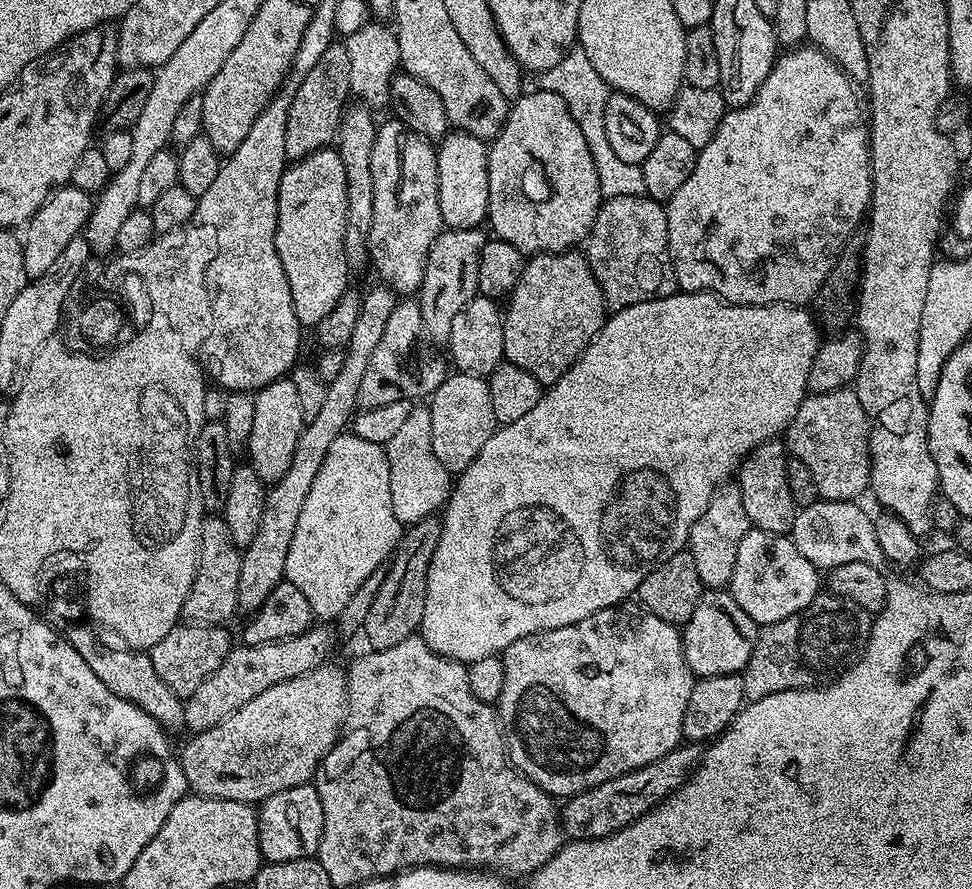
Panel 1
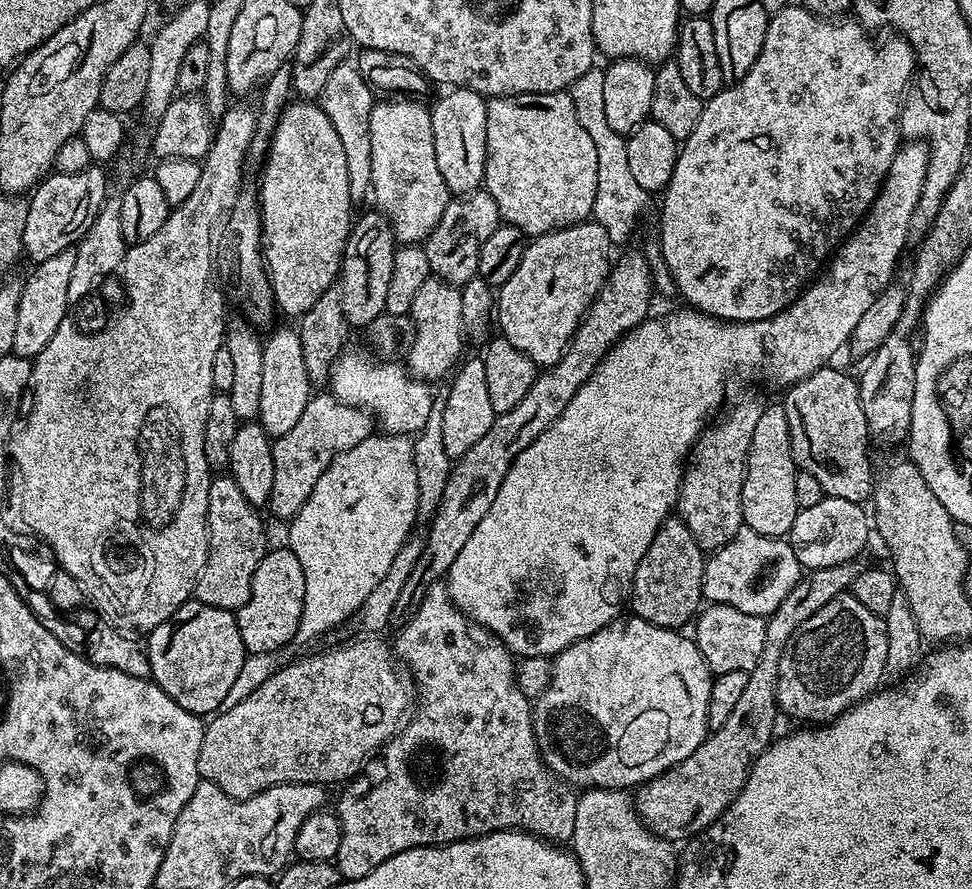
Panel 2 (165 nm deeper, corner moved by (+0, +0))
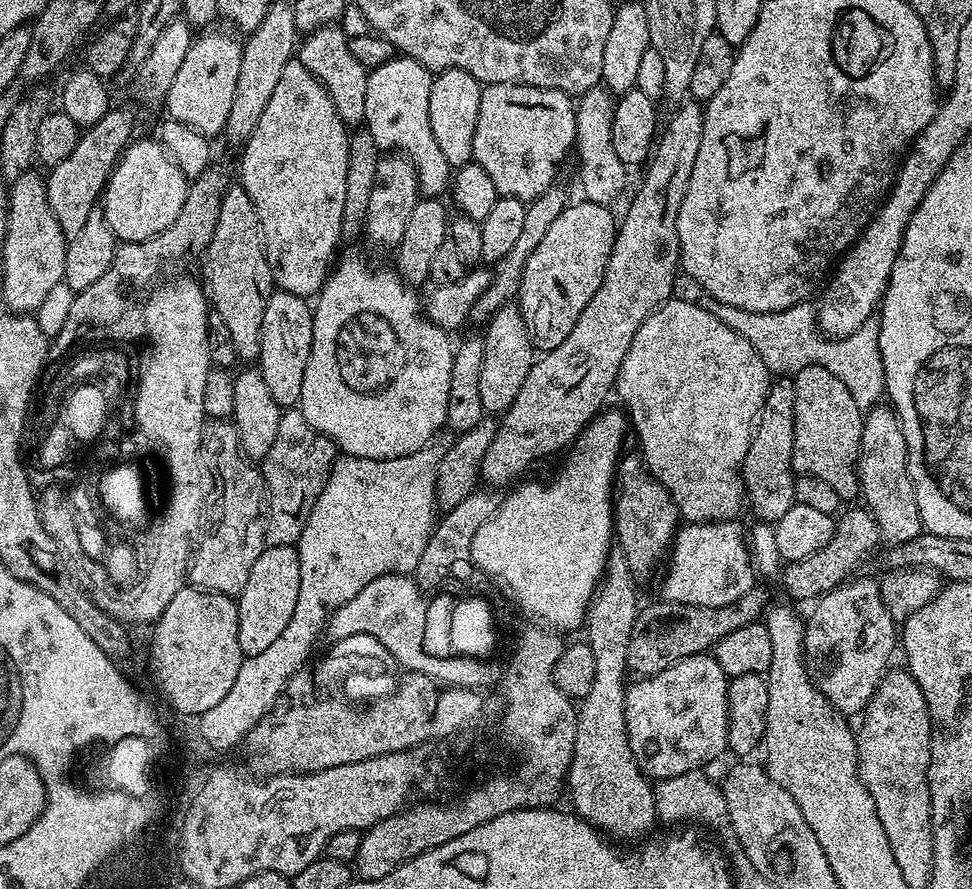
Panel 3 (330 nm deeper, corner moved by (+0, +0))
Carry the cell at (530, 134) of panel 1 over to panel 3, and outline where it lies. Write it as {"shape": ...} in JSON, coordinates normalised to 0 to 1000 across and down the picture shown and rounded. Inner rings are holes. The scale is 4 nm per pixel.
{"shape":[[[500,94],[494,100],[486,179],[508,205],[511,220],[546,227],[573,206],[572,197],[593,160],[594,118],[583,103],[536,94]]]}

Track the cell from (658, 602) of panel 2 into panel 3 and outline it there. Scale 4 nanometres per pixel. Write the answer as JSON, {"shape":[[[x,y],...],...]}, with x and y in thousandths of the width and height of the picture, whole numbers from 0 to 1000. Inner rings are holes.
{"shape":[[[643,507],[639,512],[634,524],[633,543],[636,548],[632,553],[632,603],[637,611],[638,607],[642,611],[640,620],[650,649],[655,655],[663,655],[688,624],[691,609],[701,593],[702,582],[693,560],[689,560],[685,547],[681,547],[681,542],[677,542],[677,538],[673,538],[673,533],[667,530],[657,507]]]}

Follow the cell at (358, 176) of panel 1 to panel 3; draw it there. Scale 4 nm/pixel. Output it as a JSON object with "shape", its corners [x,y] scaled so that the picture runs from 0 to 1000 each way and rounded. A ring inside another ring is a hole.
{"shape":[[[338,29],[316,37],[308,46],[307,66],[329,96],[340,106],[340,115],[344,115],[344,124],[348,124],[348,133],[356,142],[370,142],[377,128],[377,88],[380,78],[360,57],[358,40],[353,30]]]}

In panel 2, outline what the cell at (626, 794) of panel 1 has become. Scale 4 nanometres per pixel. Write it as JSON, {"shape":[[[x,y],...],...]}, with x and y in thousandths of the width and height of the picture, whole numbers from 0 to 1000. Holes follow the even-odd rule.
{"shape":[[[871,630],[862,637],[834,640],[830,646],[824,647],[817,664],[813,664],[813,668],[809,668],[809,673],[805,673],[805,682],[800,682],[800,686],[796,686],[794,692],[789,694],[788,722],[784,731],[784,740],[780,740],[776,754],[770,757],[767,776],[763,776],[763,785],[759,785],[759,794],[755,794],[755,799],[751,799],[751,808],[747,808],[747,812],[742,819],[736,820],[729,826],[722,835],[722,839],[718,839],[718,844],[714,844],[714,848],[710,848],[710,853],[698,857],[692,864],[685,865],[680,873],[674,873],[672,877],[667,877],[653,888],[654,915],[657,916],[658,924],[670,936],[688,947],[697,947],[695,945],[707,947],[722,934],[729,931],[735,924],[742,921],[748,915],[745,912],[752,904],[754,908],[755,901],[760,897],[765,881],[770,877],[774,858],[789,844],[790,838],[796,831],[794,822],[798,819],[798,800],[800,800],[798,768],[802,762],[802,749],[812,720],[823,708],[825,700],[829,700],[829,695],[836,693],[842,685],[850,682],[850,677],[854,677],[858,672],[869,669],[876,663],[879,650],[883,650],[886,641],[886,636],[881,630]]]}

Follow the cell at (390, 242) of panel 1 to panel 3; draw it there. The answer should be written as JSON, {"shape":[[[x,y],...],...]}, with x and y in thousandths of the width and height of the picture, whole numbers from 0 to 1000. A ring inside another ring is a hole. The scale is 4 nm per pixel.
{"shape":[[[415,61],[404,64],[404,67],[396,66],[380,80],[377,88],[377,128],[373,143],[396,172],[420,177],[430,196],[433,222],[456,222],[462,215],[467,191],[459,182],[442,142],[445,82],[426,65]]]}

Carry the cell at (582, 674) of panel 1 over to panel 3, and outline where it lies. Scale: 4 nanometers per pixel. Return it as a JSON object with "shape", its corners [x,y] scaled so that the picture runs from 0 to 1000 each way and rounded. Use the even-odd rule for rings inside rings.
{"shape":[[[721,736],[711,738],[710,740],[702,740],[702,745],[698,745],[693,749],[689,749],[685,754],[681,754],[672,760],[664,760],[655,764],[655,769],[647,768],[642,781],[642,802],[644,803],[644,821],[646,822],[646,834],[648,835],[648,844],[654,849],[654,855],[658,858],[658,865],[663,867],[664,873],[672,879],[683,876],[691,876],[694,873],[706,871],[707,867],[718,867],[727,865],[727,859],[733,859],[741,849],[749,846],[749,767],[751,762],[743,754],[743,749],[739,749],[736,737]]]}

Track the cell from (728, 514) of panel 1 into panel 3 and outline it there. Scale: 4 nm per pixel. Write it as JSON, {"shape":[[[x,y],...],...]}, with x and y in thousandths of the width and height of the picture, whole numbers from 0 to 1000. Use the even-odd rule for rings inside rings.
{"shape":[[[692,335],[685,339],[677,349],[673,349],[673,353],[669,353],[669,358],[665,358],[665,362],[656,367],[656,376],[652,376],[652,385],[648,385],[648,394],[644,394],[644,403],[640,403],[640,412],[636,416],[636,425],[632,433],[632,445],[643,454],[641,458],[648,469],[652,486],[654,481],[655,488],[658,489],[656,504],[662,512],[664,524],[673,533],[673,538],[677,538],[677,542],[681,542],[681,547],[685,547],[689,560],[693,560],[701,582],[707,588],[738,589],[744,585],[757,585],[760,582],[761,566],[764,568],[767,562],[763,534],[765,516],[772,506],[774,489],[778,487],[778,474],[782,471],[782,462],[788,452],[791,435],[792,420],[784,403],[780,403],[780,394],[776,394],[767,380],[751,371],[747,363],[739,362],[739,358],[735,358],[731,345],[723,346],[712,337]]]}

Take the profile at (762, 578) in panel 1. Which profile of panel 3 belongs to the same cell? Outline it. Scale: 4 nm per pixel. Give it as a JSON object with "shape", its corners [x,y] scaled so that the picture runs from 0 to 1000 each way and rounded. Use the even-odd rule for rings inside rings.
{"shape":[[[744,585],[738,589],[705,588],[691,609],[682,643],[682,674],[710,682],[747,682],[755,677],[755,673],[763,673],[780,652],[767,594],[757,585]]]}

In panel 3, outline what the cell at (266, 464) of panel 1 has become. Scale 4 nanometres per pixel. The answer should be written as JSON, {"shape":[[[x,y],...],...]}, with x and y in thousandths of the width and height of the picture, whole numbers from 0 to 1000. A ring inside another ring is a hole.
{"shape":[[[287,326],[281,327],[280,334],[274,340],[274,353],[270,353],[270,389],[265,413],[274,435],[278,439],[282,452],[290,461],[300,461],[308,456],[311,443],[311,421],[315,421],[315,407],[319,403],[321,388],[321,348],[322,343],[314,334]]]}

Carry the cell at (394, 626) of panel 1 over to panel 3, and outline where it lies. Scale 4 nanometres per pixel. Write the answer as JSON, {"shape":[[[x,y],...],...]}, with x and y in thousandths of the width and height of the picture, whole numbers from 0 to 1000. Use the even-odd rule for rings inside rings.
{"shape":[[[716,115],[704,116],[708,117],[702,118],[688,133],[684,144],[682,141],[665,189],[667,196],[655,214],[654,222],[647,227],[642,247],[640,243],[637,249],[619,322],[615,322],[611,335],[603,340],[603,349],[595,353],[595,362],[591,371],[586,371],[586,377],[576,388],[570,389],[570,394],[548,404],[545,421],[541,421],[541,430],[537,430],[537,439],[533,439],[533,448],[529,448],[522,463],[517,465],[508,488],[508,497],[504,497],[504,506],[500,506],[496,515],[494,538],[499,546],[507,544],[502,546],[507,550],[522,550],[536,539],[534,535],[550,517],[560,517],[571,508],[579,510],[622,458],[621,449],[631,440],[640,403],[644,403],[644,394],[648,394],[648,385],[652,385],[656,367],[660,367],[660,362],[665,362],[673,349],[692,336],[691,323],[695,319],[700,295],[698,236],[702,236],[702,223],[706,223],[706,209],[710,209],[710,191],[714,191],[714,182],[718,178],[724,141],[724,121]]]}

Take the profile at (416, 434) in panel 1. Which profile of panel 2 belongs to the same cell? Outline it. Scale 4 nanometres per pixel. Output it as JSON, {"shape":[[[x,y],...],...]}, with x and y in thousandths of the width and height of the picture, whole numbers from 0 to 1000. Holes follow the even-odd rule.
{"shape":[[[354,394],[347,402],[340,424],[340,441],[347,450],[362,459],[372,459],[385,469],[396,487],[420,490],[434,485],[442,466],[445,438],[437,429],[428,426],[419,413],[412,414],[407,407],[390,409],[370,396]]]}

